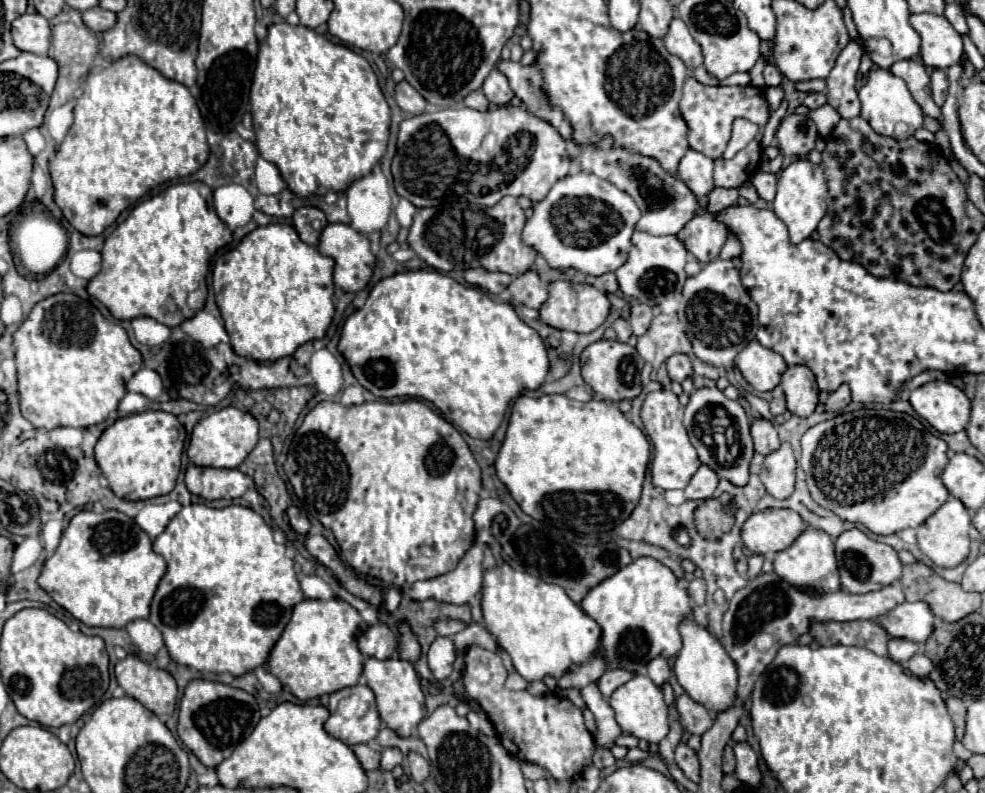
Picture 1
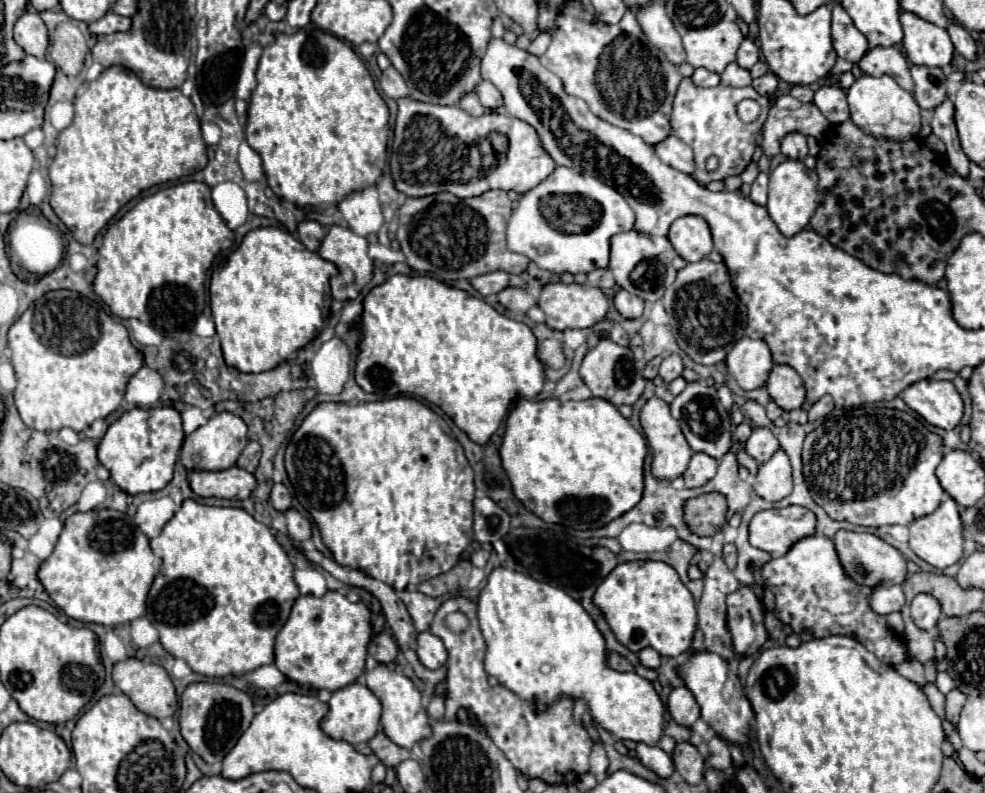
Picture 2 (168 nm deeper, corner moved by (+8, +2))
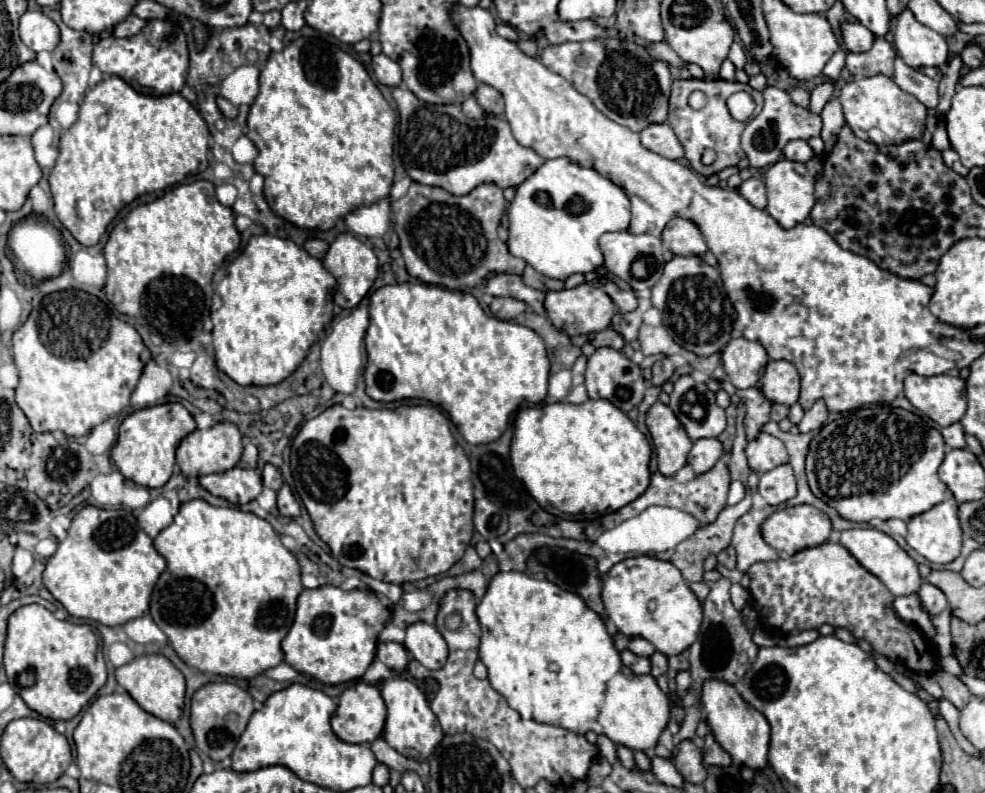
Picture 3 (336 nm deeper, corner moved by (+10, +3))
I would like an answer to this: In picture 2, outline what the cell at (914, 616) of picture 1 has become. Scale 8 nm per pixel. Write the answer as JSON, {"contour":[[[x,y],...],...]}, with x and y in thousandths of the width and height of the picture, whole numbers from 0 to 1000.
{"contour":[[[931,749],[925,759],[925,779],[933,794],[947,794],[955,777],[953,759],[943,749]]]}

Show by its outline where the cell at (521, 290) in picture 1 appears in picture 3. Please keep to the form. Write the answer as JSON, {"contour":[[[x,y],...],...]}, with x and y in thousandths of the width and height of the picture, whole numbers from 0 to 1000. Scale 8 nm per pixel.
{"contour":[[[503,375],[501,382],[496,385],[498,395],[507,402],[523,402],[527,395],[531,395],[535,390],[535,385],[531,380],[525,380],[525,377],[519,377],[519,375]]]}

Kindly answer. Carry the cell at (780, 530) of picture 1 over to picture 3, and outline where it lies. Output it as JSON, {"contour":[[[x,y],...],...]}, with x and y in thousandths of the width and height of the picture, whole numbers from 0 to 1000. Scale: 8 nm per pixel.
{"contour":[[[823,637],[797,639],[775,660],[775,680],[795,702],[803,702],[813,692],[829,690],[842,682],[846,670],[844,654]]]}

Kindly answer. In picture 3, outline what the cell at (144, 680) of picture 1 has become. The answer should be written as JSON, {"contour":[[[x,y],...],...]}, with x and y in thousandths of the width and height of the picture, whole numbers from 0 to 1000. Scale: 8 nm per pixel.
{"contour":[[[143,826],[137,828],[133,836],[121,841],[117,846],[119,861],[153,902],[161,904],[163,909],[178,912],[186,902],[188,892],[188,854],[186,849],[168,828],[168,826]]]}

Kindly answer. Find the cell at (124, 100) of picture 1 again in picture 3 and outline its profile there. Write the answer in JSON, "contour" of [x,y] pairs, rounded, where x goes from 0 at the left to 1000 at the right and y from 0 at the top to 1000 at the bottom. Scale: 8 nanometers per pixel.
{"contour":[[[107,97],[101,107],[88,115],[80,132],[78,155],[64,165],[60,183],[60,201],[50,221],[50,233],[56,253],[58,276],[82,309],[98,309],[109,284],[119,269],[139,248],[155,241],[165,241],[184,231],[192,218],[210,213],[212,163],[200,137],[182,117],[151,122],[135,115],[121,97]]]}

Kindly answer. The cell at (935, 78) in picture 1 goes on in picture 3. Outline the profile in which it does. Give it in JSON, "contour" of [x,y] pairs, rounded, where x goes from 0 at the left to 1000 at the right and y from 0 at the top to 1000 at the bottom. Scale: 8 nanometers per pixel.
{"contour":[[[909,72],[909,92],[907,92],[907,102],[919,115],[925,117],[927,122],[931,122],[941,137],[949,137],[953,120],[951,120],[951,102],[947,102],[945,97],[929,90],[927,84],[919,82],[915,72]]]}

